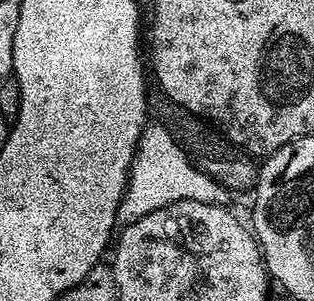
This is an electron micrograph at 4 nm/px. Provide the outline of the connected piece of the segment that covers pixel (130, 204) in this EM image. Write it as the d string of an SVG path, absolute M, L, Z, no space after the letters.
M160 123L146 124L141 130L133 165L129 168L129 183L121 206L117 208L118 222L128 223L151 215L159 207L167 207L176 201L198 201L208 205L225 205L227 191L207 174L195 169L186 153L178 150L175 139Z

